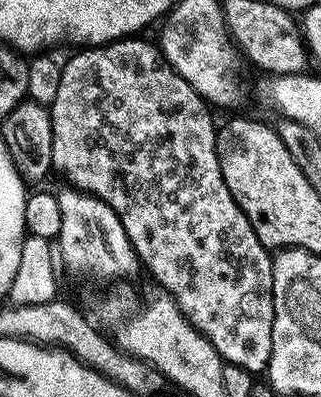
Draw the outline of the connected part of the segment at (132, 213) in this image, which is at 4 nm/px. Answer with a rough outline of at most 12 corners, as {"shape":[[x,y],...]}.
{"shape":[[154,41],[62,63],[52,167],[224,363],[273,349],[272,255]]}

